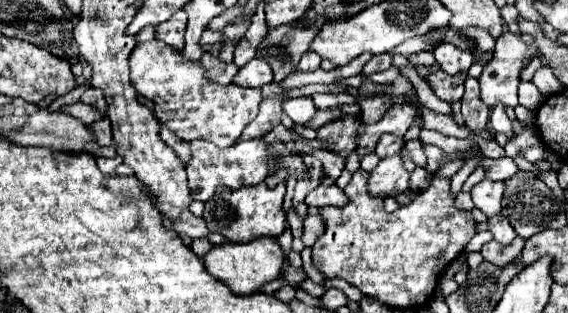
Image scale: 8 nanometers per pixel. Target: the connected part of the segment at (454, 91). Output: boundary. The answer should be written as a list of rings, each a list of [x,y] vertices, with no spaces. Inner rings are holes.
[[[436,71],[436,73],[428,73],[424,77],[424,81],[428,81],[428,85],[432,87],[432,91],[436,93],[438,99],[446,101],[446,103],[454,103],[460,101],[464,95],[464,79],[466,73],[458,73],[454,77],[446,75],[444,71]]]

